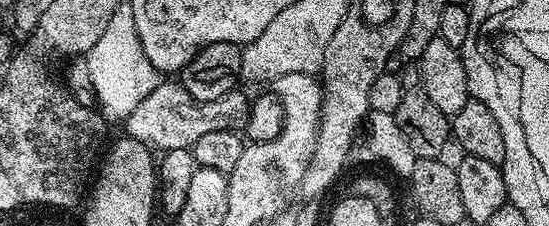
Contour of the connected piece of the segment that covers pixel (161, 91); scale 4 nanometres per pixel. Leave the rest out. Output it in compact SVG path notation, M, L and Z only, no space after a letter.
M159 81L158 86L152 88L152 92L148 92L148 96L144 96L144 100L140 100L140 105L127 116L124 123L124 129L126 129L124 130L125 137L145 142L147 146L155 151L165 152L168 150L189 150L194 147L196 140L200 140L200 136L204 136L208 132L241 131L246 125L246 118L250 115L250 102L240 91L241 89L235 88L224 96L220 96L220 100L201 102L193 98L182 87L181 81Z

